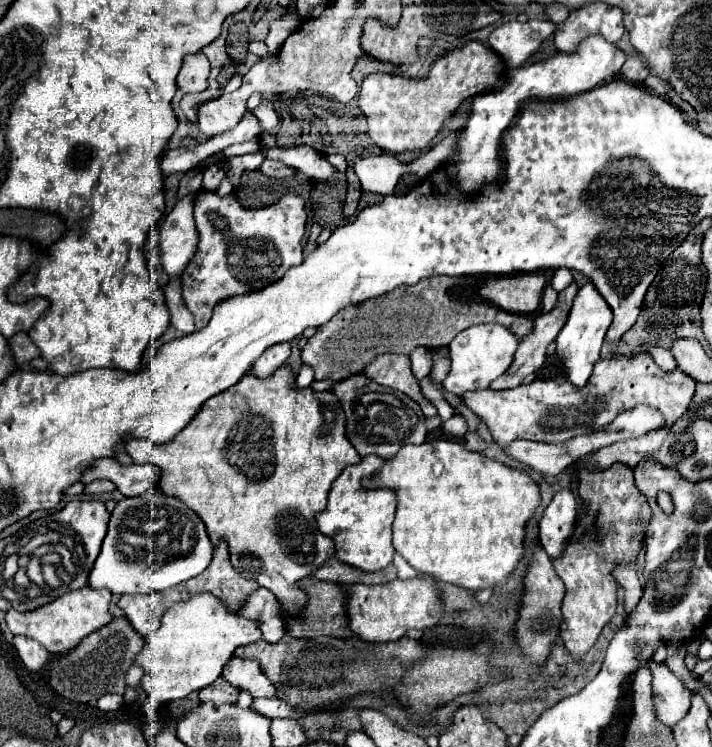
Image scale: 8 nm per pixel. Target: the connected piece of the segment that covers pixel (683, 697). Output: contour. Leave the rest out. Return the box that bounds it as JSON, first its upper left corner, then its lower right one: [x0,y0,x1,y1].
[648,660,690,728]

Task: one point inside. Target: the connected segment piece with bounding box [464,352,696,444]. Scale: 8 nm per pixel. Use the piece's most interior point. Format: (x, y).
(551, 411)

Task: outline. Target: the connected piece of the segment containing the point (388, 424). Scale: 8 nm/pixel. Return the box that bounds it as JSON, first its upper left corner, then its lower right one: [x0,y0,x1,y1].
[332,374,426,458]

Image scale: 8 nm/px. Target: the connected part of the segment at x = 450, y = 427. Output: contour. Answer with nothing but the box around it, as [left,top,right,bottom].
[442,414,466,438]

